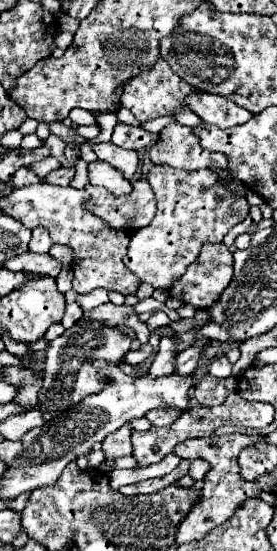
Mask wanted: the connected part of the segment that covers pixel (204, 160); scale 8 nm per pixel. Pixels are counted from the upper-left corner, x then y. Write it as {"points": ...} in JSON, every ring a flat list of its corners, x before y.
{"points":[[171,121,161,133,157,143,149,149,153,163,169,165,175,169,197,171,197,169,227,169,227,159,221,153,211,153,201,149,199,139,189,127]]}

